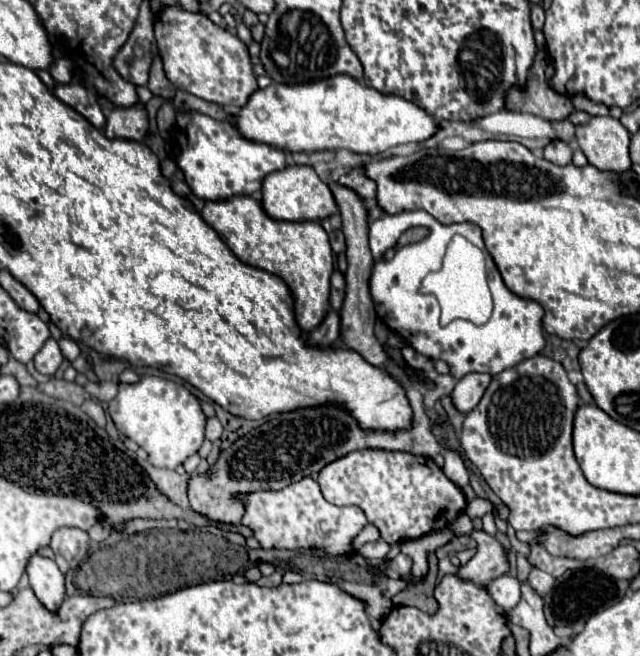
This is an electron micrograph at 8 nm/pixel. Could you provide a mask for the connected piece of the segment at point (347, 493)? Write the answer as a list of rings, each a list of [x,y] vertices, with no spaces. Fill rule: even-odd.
[[[361,449],[361,451],[353,451],[353,453],[345,455],[345,457],[337,459],[337,461],[333,461],[333,463],[329,463],[325,469],[321,469],[321,473],[319,473],[319,485],[321,485],[323,497],[325,497],[329,503],[333,503],[333,505],[357,505],[357,507],[361,507],[363,513],[367,515],[367,521],[373,523],[373,525],[381,531],[381,537],[383,537],[389,545],[397,543],[399,539],[419,539],[419,537],[423,537],[423,535],[427,535],[427,533],[431,533],[431,531],[443,529],[443,527],[445,527],[447,523],[451,523],[451,521],[465,509],[465,505],[467,505],[467,499],[465,499],[463,491],[445,477],[445,473],[433,463],[433,459],[421,457],[421,455],[411,455],[411,453],[401,453],[401,451],[383,451],[383,449]]]

